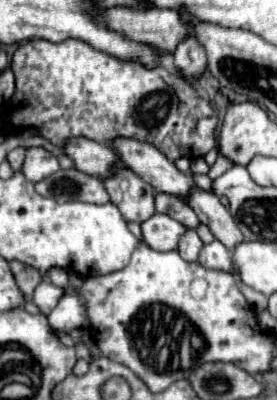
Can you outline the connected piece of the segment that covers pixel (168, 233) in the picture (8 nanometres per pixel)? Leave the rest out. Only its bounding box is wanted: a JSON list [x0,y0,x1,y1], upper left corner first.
[142,215,184,251]

